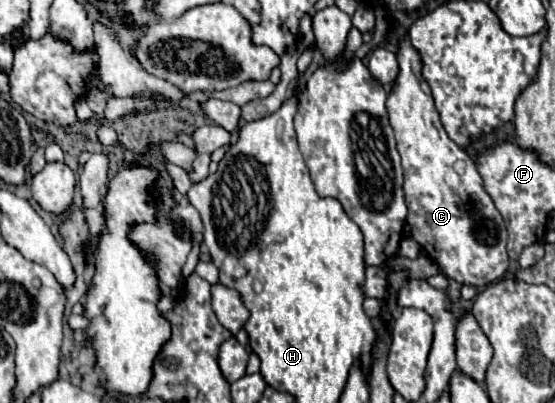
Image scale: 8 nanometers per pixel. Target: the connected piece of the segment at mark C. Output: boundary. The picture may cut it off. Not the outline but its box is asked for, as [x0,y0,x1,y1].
[386,35,508,287]

